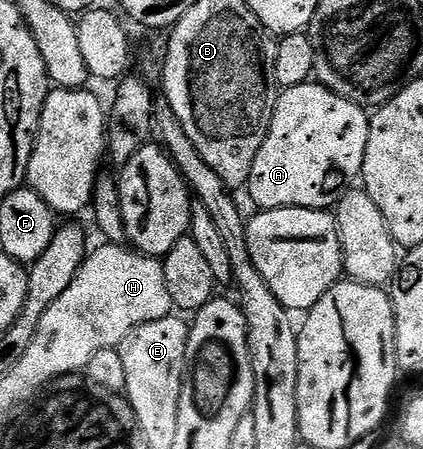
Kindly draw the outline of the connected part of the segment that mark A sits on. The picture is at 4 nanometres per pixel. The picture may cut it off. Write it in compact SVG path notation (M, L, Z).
M316 81L286 87L280 94L273 104L269 132L255 157L247 184L254 208L267 211L276 207L310 207L316 211L336 208L343 192L352 184L349 182L356 180L363 169L369 132L366 108L339 97Z

